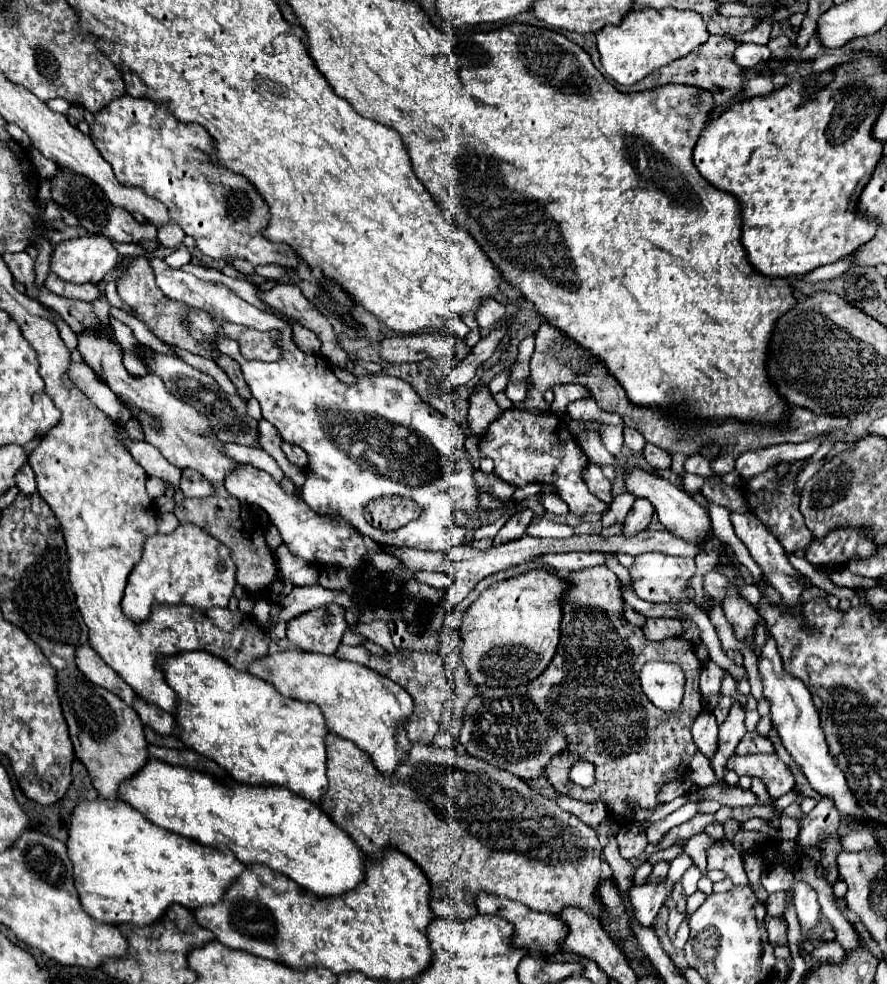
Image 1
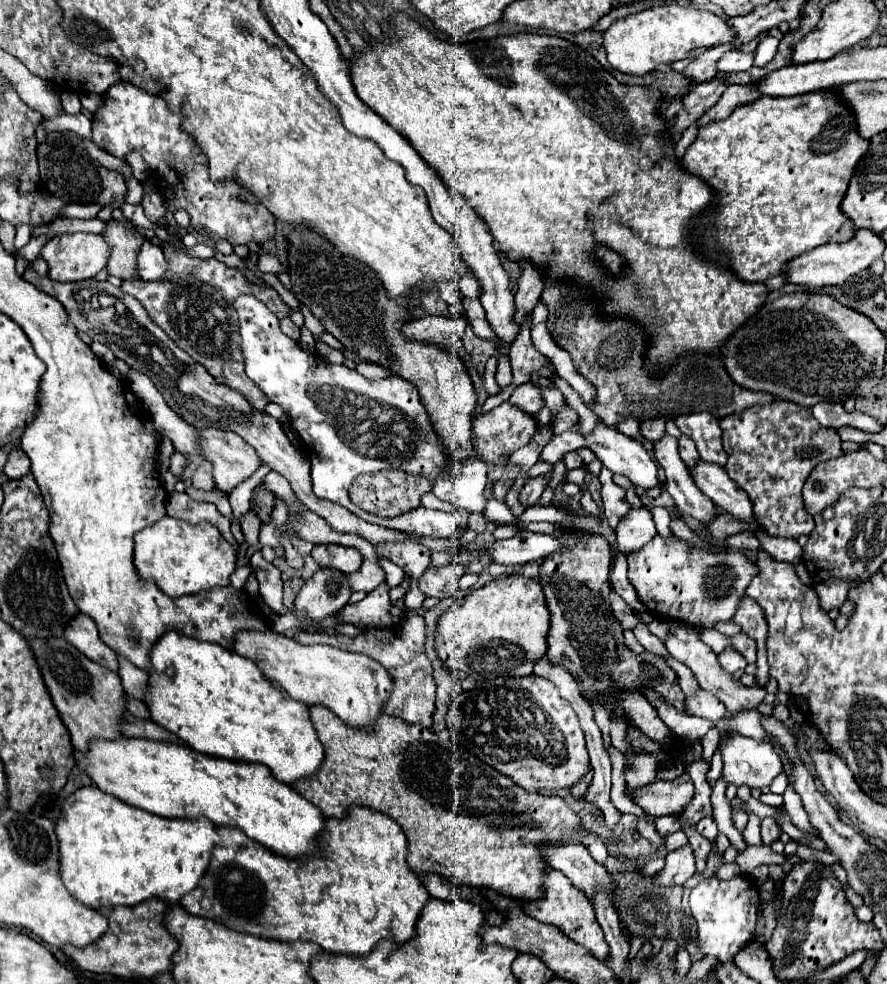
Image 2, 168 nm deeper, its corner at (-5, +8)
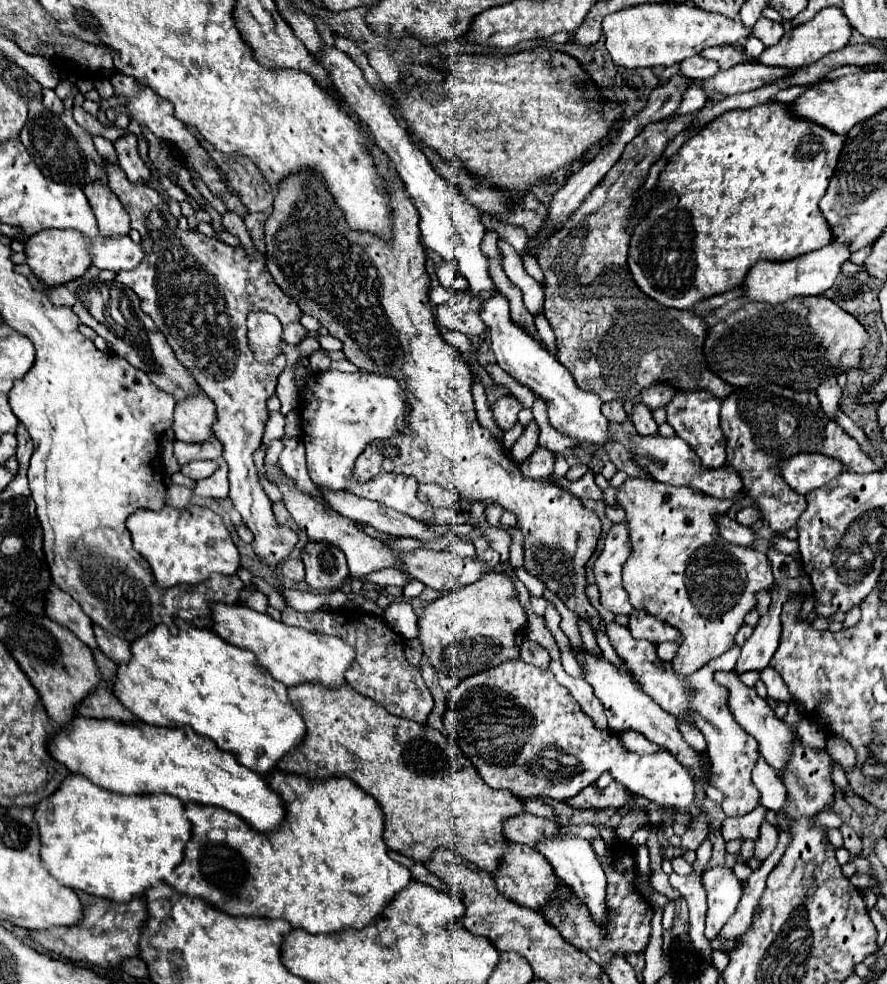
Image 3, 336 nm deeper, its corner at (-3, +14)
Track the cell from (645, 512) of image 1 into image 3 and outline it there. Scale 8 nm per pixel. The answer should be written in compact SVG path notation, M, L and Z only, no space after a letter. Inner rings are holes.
M626 521L612 525L604 539L604 551L594 561L594 577L600 589L600 603L612 613L630 615L634 609L622 587L622 565L630 557L630 539Z

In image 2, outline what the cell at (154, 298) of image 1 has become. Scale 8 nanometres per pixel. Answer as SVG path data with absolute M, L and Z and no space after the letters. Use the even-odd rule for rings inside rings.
M110 219L102 235L112 249L112 255L106 267L108 273L122 281L140 279L140 275L136 275L136 255L140 253L140 247L146 241L140 235L140 231L128 221L116 223L114 219Z

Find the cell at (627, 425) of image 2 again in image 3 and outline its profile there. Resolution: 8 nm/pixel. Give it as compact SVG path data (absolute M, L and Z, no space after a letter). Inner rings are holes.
M608 401L602 405L602 413L608 421L616 421L616 423L622 423L626 421L626 411L622 407L620 401Z

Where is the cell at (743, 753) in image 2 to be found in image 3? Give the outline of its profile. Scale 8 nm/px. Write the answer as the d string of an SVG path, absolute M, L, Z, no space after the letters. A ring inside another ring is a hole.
M608 623L606 635L614 651L618 653L618 657L628 667L634 681L642 687L642 691L650 695L664 711L668 711L670 715L678 719L684 719L686 723L692 723L706 737L708 757L710 757L710 763L714 765L712 785L726 795L722 803L726 817L744 817L746 813L750 813L760 801L760 793L750 781L750 773L758 759L758 743L734 721L730 707L726 705L728 691L714 681L714 671L706 665L690 677L678 677L670 663L658 661L654 643L634 639L630 631L618 623Z

